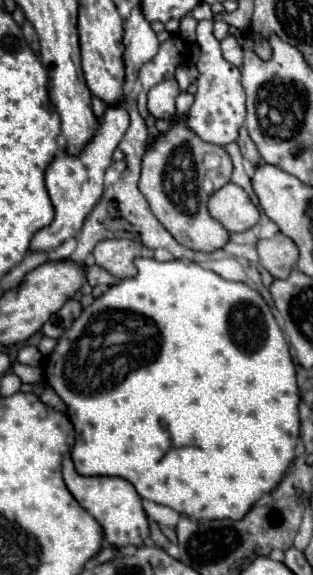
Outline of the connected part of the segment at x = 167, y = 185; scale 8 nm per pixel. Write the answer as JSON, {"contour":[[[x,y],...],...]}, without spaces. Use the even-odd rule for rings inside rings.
{"contour":[[[176,79],[162,81],[148,93],[148,111],[156,119],[166,119],[172,125],[152,141],[150,149],[146,149],[142,157],[142,175],[138,189],[146,197],[156,219],[168,229],[168,233],[172,233],[172,237],[180,245],[194,251],[216,251],[228,241],[228,231],[218,221],[214,221],[206,209],[206,201],[210,195],[204,191],[204,179],[212,175],[210,183],[218,181],[220,187],[226,185],[232,175],[232,161],[224,147],[200,141],[200,137],[196,137],[196,133],[188,127],[186,117],[176,119],[174,99],[178,97],[178,93],[180,89]]]}

